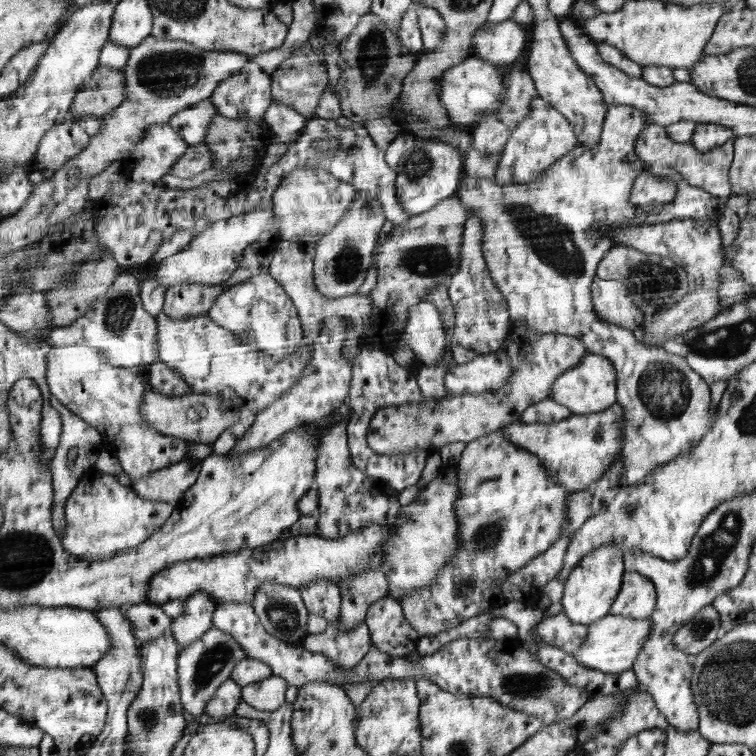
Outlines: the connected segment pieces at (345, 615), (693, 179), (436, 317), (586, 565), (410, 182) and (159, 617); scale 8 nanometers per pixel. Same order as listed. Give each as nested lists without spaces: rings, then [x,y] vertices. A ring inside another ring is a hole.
[[[369,568],[362,574],[355,574],[340,583],[341,590],[341,613],[339,614],[339,628],[355,628],[361,622],[367,622],[367,610],[373,602],[388,596],[388,582],[385,574],[379,570]]]
[[[648,125],[637,138],[636,152],[640,159],[643,159],[648,166],[658,164],[661,167],[674,168],[688,181],[690,186],[697,186],[715,197],[727,199],[731,194],[731,184],[729,183],[729,168],[733,161],[733,144],[731,138],[722,146],[707,150],[706,152],[697,151],[694,146],[688,143],[674,142],[666,133],[663,126]]]
[[[422,301],[412,306],[410,312],[408,326],[399,336],[398,349],[412,349],[418,363],[423,366],[442,362],[443,352],[446,351],[446,329],[440,312],[434,304]]]
[[[615,544],[588,553],[567,579],[562,598],[563,613],[570,622],[587,626],[606,617],[622,588],[625,573],[623,552]]]
[[[415,139],[414,146],[404,152],[396,167],[395,194],[403,209],[411,216],[426,213],[444,198],[454,196],[462,180],[462,155],[459,148],[450,143]]]
[[[150,602],[125,606],[125,612],[133,624],[133,633],[143,642],[163,636],[173,621],[159,605]]]

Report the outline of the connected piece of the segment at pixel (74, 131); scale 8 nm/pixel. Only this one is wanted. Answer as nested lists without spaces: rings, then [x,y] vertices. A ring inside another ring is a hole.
[[[64,121],[47,130],[39,142],[38,152],[32,164],[36,169],[57,170],[89,143],[84,124]]]

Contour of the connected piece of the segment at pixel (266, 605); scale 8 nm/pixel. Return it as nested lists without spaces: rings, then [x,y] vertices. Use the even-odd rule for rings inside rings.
[[[264,583],[255,594],[254,609],[272,636],[291,644],[301,645],[307,635],[308,609],[300,590],[276,583]]]

